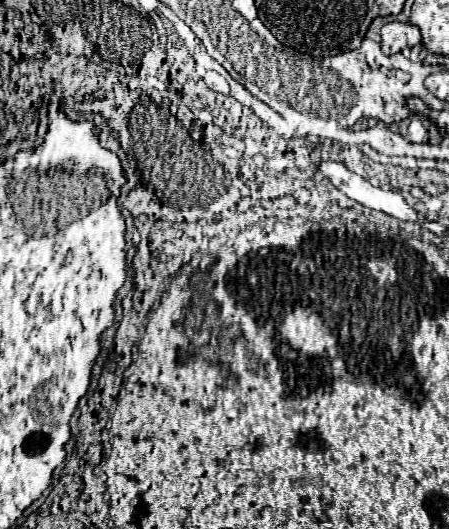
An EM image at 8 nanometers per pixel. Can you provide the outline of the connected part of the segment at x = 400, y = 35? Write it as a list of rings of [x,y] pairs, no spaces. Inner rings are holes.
[[[393,21],[381,27],[381,49],[385,55],[395,55],[417,43],[421,43],[421,31],[411,23]]]

